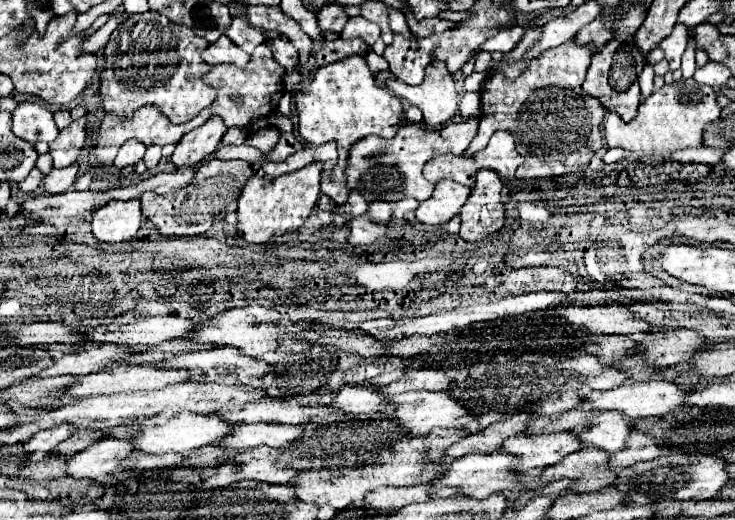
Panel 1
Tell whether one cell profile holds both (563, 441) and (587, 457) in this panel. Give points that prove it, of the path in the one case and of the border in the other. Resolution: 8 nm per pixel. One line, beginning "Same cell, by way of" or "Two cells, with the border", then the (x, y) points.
Two cells, with the border (547, 467), (557, 464), (566, 456), (569, 456), (574, 452), (578, 452), (578, 450), (581, 450), (584, 447)

